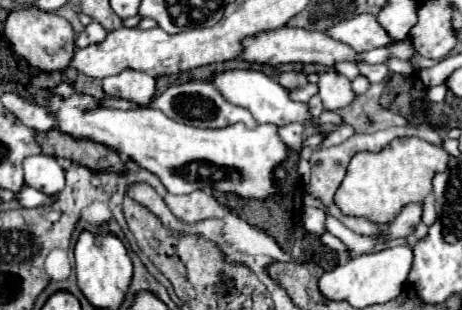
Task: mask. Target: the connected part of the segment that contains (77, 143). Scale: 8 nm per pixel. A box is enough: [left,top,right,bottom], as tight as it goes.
[36,127,126,171]

